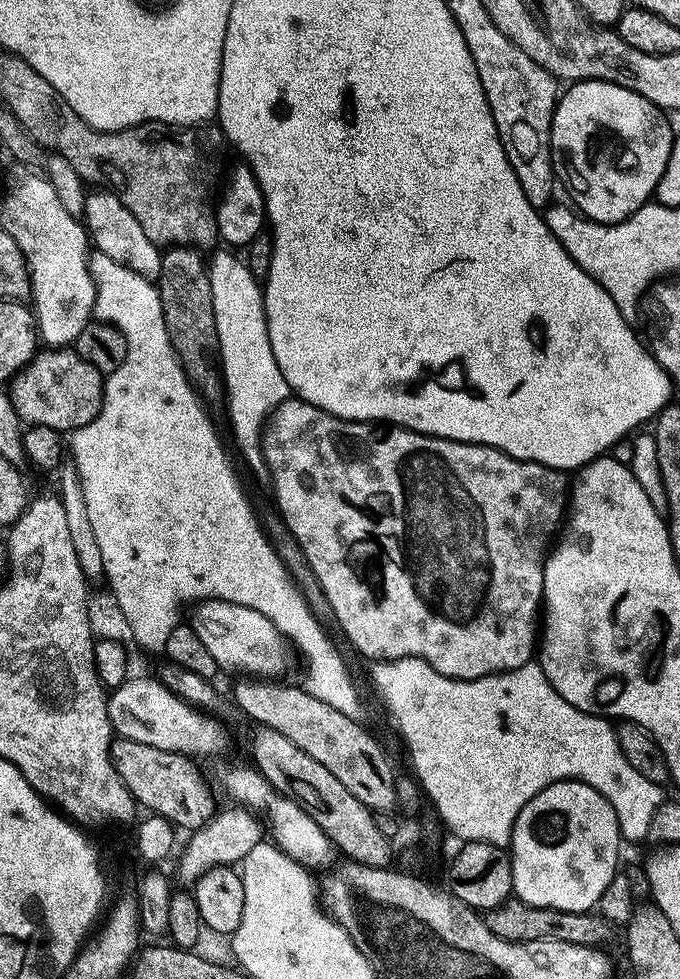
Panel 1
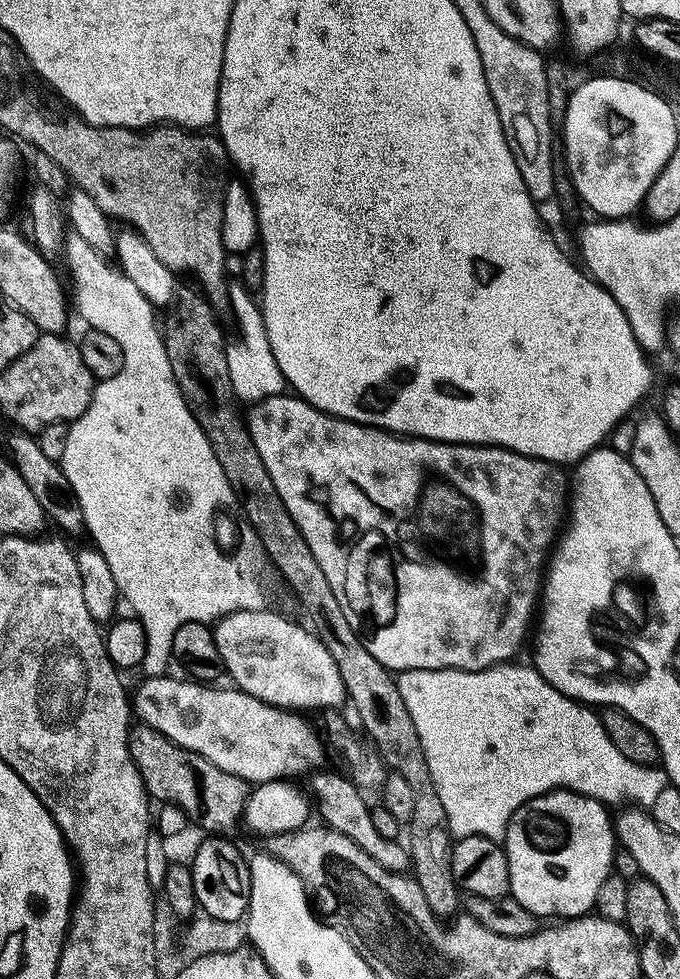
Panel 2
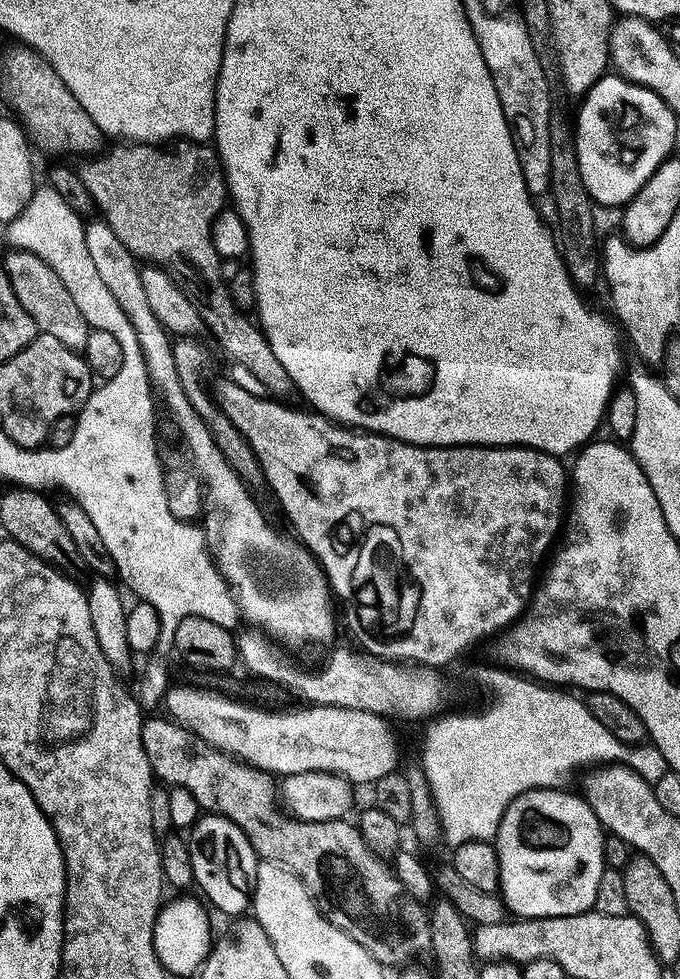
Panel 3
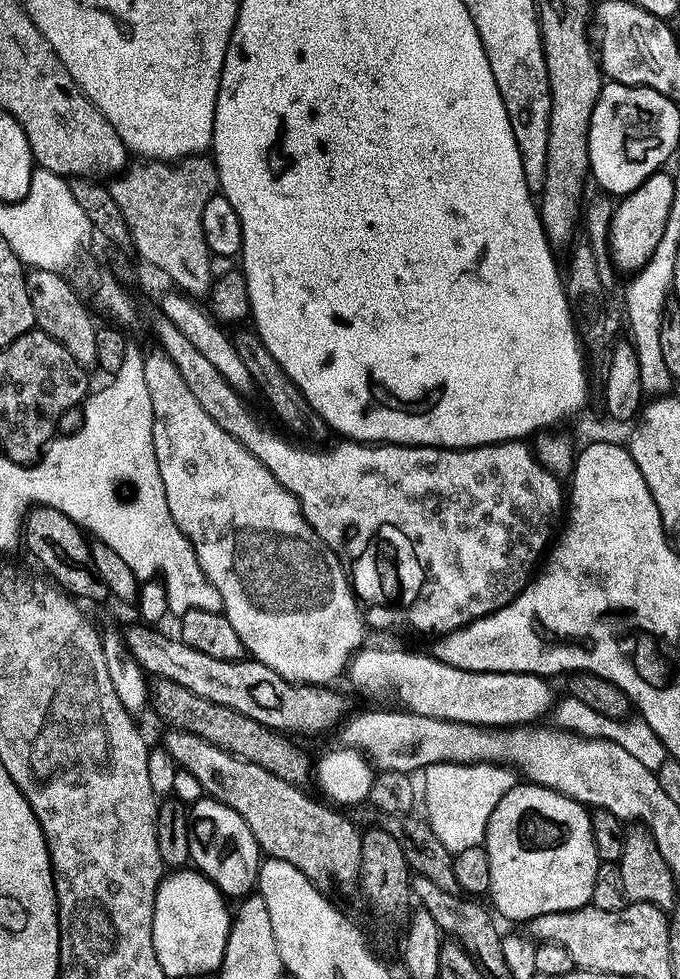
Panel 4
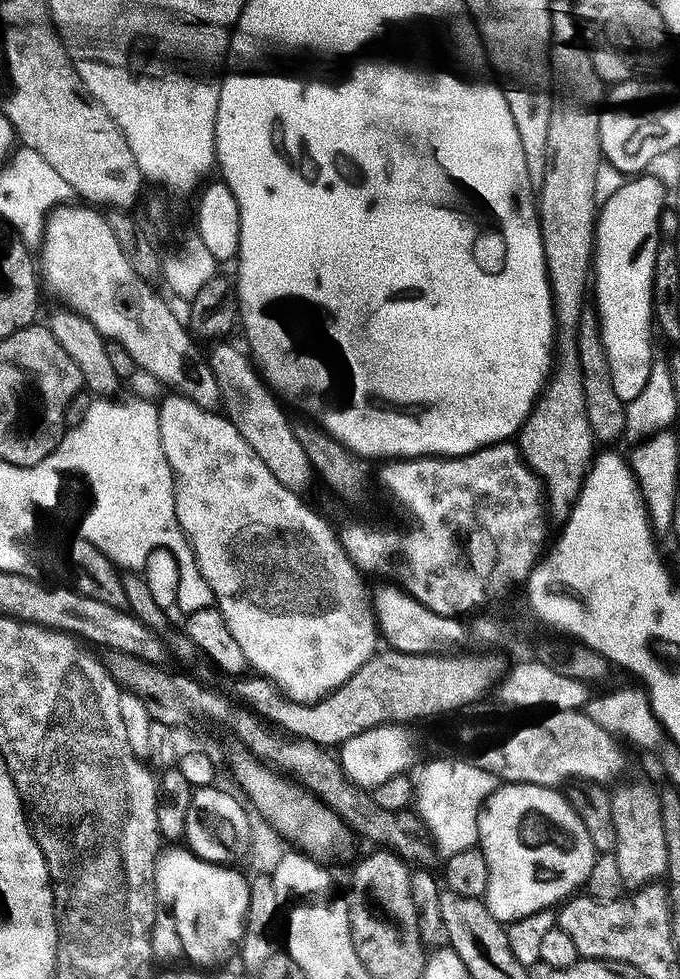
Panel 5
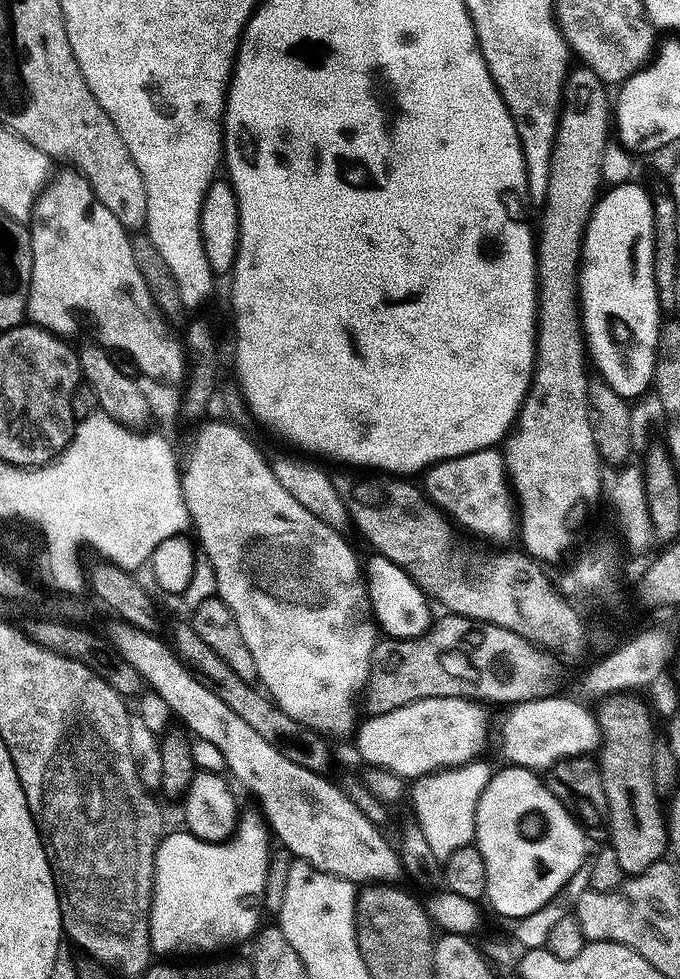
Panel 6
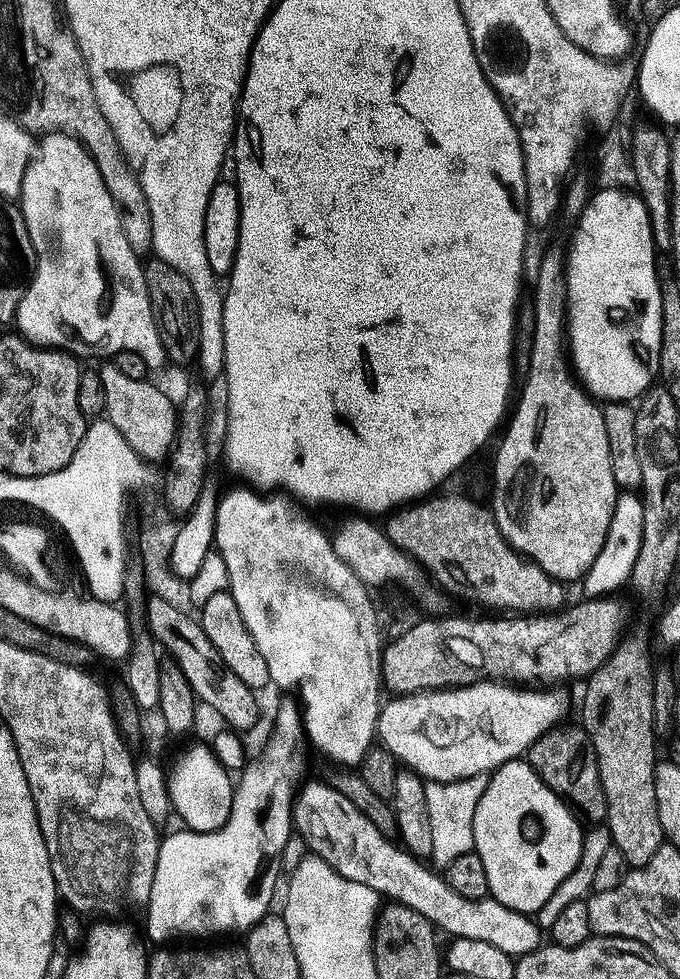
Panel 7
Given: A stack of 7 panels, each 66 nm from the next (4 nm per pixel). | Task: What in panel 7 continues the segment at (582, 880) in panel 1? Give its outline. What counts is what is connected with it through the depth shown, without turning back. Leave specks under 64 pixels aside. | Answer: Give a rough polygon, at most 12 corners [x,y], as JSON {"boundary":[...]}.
{"boundary":[[531,763],[491,773],[474,851],[491,899],[537,914],[584,856]]}

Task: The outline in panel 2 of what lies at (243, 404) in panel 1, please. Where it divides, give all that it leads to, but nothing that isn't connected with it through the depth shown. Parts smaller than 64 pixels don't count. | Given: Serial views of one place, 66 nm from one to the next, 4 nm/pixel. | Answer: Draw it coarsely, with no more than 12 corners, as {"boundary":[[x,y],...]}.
{"boundary":[[230,292],[240,344],[228,344],[237,401],[285,395],[257,297]]}

